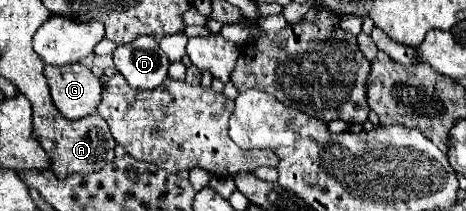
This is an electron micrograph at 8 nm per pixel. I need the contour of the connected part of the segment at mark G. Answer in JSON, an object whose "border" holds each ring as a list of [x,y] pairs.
{"border":[[[77,63],[67,69],[55,69],[45,65],[43,69],[55,107],[65,119],[81,119],[97,113],[101,97],[101,81],[89,67]]]}

